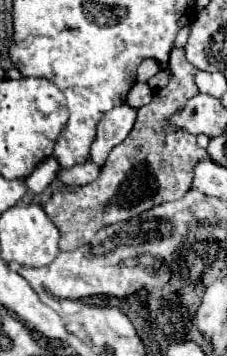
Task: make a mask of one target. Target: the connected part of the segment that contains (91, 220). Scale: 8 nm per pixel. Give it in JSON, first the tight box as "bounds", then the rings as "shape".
{"bounds":[43,48,207,250],"shape":[[[185,48],[171,50],[167,68],[169,84],[157,90],[147,106],[137,110],[133,130],[109,152],[107,162],[101,168],[101,176],[87,186],[55,192],[43,206],[45,214],[61,232],[61,250],[77,250],[91,242],[101,228],[139,216],[157,204],[179,200],[191,188],[195,162],[199,162],[199,158],[207,158],[207,150],[197,146],[193,134],[169,126],[169,116],[179,112],[189,98],[199,94],[195,86],[197,68],[187,62]]]}

